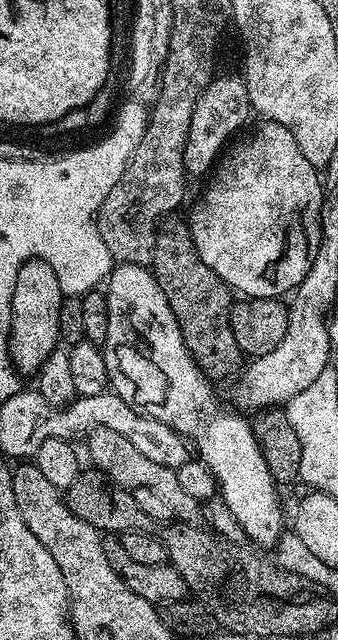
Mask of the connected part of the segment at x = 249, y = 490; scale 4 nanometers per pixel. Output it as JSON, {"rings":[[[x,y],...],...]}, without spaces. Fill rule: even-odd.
{"rings":[[[115,264],[105,282],[104,292],[110,314],[108,335],[100,348],[108,367],[109,388],[118,393],[124,403],[154,417],[189,442],[196,450],[197,460],[210,469],[220,486],[220,500],[230,508],[239,527],[255,541],[255,546],[272,544],[282,533],[282,505],[278,502],[279,486],[272,471],[268,471],[268,463],[264,463],[260,443],[256,443],[254,426],[242,418],[245,416],[237,408],[229,404],[218,405],[218,397],[210,386],[213,385],[211,378],[204,376],[200,366],[192,359],[176,323],[176,315],[172,315],[172,307],[168,307],[168,299],[164,299],[164,291],[160,291],[160,283],[156,283],[153,272],[145,265]]]}

